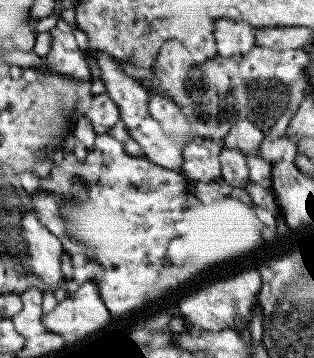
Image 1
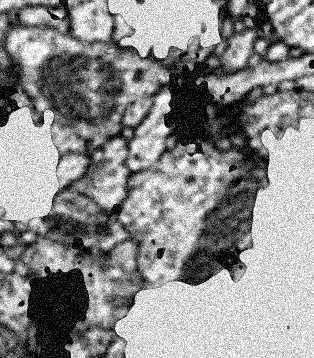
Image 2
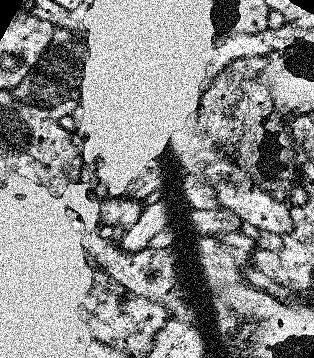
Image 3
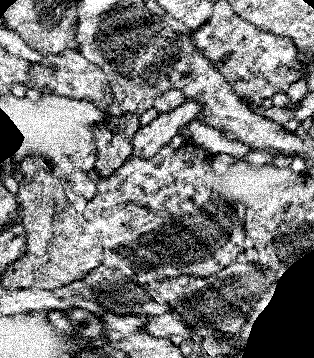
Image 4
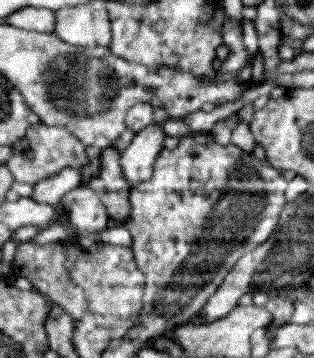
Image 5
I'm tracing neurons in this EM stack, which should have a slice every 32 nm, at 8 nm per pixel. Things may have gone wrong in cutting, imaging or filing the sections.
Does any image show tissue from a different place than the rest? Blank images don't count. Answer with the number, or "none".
none

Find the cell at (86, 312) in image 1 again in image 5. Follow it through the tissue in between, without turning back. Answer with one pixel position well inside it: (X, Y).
(230, 338)

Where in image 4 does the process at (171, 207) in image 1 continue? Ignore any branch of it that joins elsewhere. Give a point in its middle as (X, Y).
(149, 218)

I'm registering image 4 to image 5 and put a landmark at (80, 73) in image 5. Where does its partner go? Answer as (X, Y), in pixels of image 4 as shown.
(146, 35)

